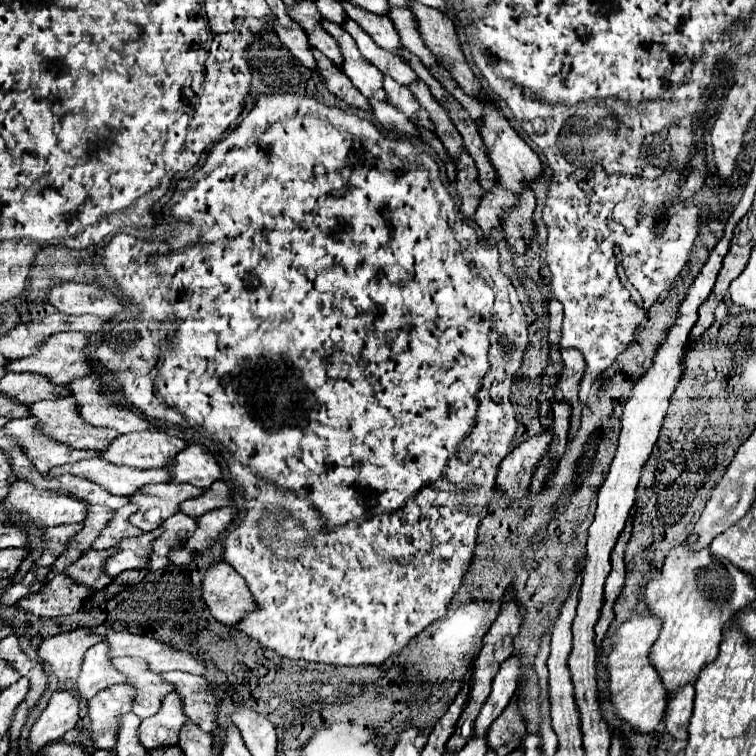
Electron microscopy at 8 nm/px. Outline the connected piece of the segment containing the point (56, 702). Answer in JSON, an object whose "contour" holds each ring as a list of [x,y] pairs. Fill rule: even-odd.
{"contour":[[[66,690],[54,692],[46,710],[40,714],[30,732],[30,744],[36,750],[40,750],[48,742],[60,740],[68,730],[76,728],[80,718],[78,712],[80,712],[80,698],[76,694]]]}

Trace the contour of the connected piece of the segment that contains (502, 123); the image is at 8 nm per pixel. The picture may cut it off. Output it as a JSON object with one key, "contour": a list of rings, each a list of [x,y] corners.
{"contour":[[[482,104],[482,106],[484,106],[484,124],[478,126],[478,130],[488,148],[488,156],[492,160],[496,172],[500,174],[500,184],[504,184],[504,188],[508,192],[512,192],[514,196],[520,196],[520,192],[526,186],[532,186],[534,182],[538,182],[542,178],[542,172],[544,172],[542,162],[540,162],[538,154],[516,134],[516,130],[510,126],[510,122],[494,106],[488,106],[488,104]]]}

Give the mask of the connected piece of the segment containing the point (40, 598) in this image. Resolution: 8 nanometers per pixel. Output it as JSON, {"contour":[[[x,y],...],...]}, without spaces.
{"contour":[[[56,574],[54,580],[50,580],[50,584],[44,586],[44,590],[20,600],[18,606],[36,616],[54,618],[54,616],[80,612],[80,608],[84,606],[84,600],[88,600],[92,594],[94,590],[74,582],[70,576]]]}

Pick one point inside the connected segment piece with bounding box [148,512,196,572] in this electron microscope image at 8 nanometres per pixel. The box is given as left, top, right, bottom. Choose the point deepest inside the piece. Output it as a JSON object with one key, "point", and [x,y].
{"point":[177,528]}

